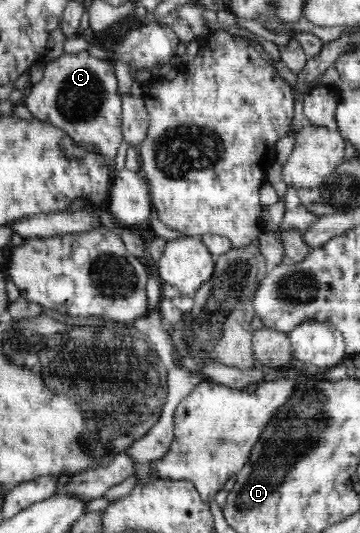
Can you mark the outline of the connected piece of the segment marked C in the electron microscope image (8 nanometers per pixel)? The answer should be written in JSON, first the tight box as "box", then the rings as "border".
{"box":[24,51,122,161],"border":[[[88,51],[76,54],[62,53],[58,59],[50,61],[45,66],[43,78],[32,84],[30,93],[24,102],[35,119],[56,126],[72,138],[74,141],[82,141],[82,145],[93,145],[106,161],[112,161],[118,148],[122,144],[122,99],[118,93],[118,78],[114,73],[112,63],[104,59],[92,57]]]}

